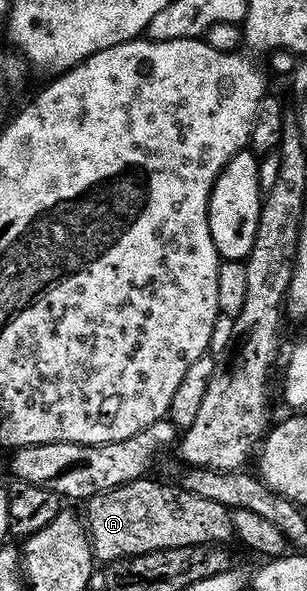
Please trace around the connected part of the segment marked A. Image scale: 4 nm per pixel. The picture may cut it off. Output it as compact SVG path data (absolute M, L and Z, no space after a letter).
M145 475L122 487L114 487L110 491L88 498L86 502L88 510L85 513L83 511L82 517L86 522L86 530L97 562L107 563L123 557L146 555L150 551L162 551L174 547L219 545L233 540L232 515L228 507L212 499L192 494L179 484L167 485L164 481L151 481L150 478L151 476Z

